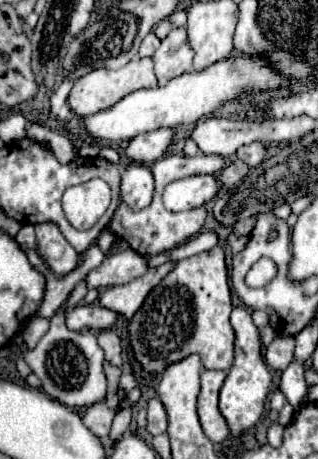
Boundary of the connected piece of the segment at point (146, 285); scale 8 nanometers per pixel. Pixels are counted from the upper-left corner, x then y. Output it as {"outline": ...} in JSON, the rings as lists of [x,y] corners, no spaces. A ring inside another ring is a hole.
{"outline":[[[165,262],[157,268],[149,268],[143,276],[121,284],[121,286],[111,286],[105,292],[101,292],[99,304],[103,308],[109,308],[121,316],[125,316],[127,320],[141,308],[141,304],[145,302],[147,294],[175,268],[177,262]]]}

